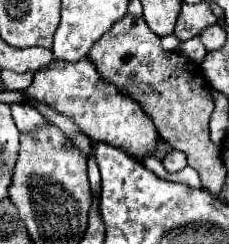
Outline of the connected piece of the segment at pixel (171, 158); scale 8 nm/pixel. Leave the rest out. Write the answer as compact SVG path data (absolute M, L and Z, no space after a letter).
M171 151L171 153L163 159L163 165L165 165L165 169L167 169L169 173L177 173L177 171L181 171L181 169L187 165L187 161L185 161L185 153L181 153L181 151Z

